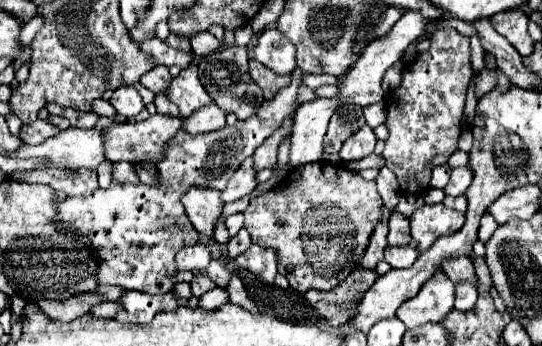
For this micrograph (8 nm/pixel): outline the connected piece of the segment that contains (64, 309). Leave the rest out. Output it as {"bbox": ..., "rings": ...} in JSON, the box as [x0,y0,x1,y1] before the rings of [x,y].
{"bbox":[35,294,99,322],"rings":[[[79,294],[69,298],[67,302],[51,302],[51,300],[39,300],[35,306],[41,310],[41,314],[53,318],[53,320],[61,320],[61,322],[69,322],[81,314],[87,314],[95,304],[99,302],[97,294]]]}

